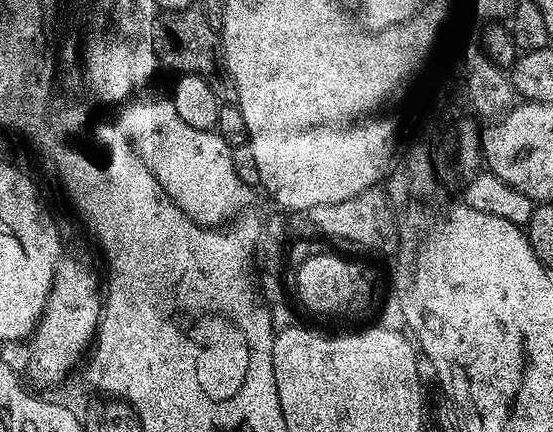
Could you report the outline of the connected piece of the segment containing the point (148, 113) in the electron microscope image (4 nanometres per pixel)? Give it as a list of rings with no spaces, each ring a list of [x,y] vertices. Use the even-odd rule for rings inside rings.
[[[168,97],[157,103],[133,102],[121,114],[119,126],[133,144],[133,149],[159,180],[163,192],[175,200],[191,220],[201,226],[221,228],[246,209],[251,194],[235,172],[232,149],[221,135],[211,130],[191,128],[175,112],[175,104]]]

